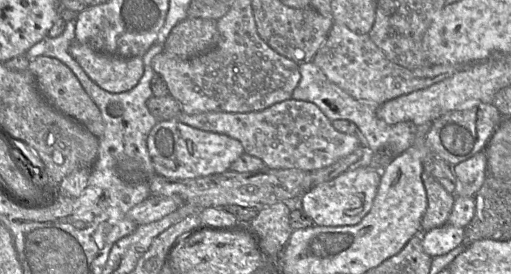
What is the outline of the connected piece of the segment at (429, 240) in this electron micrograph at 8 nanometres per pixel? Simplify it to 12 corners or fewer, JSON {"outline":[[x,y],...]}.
{"outline":[[444,224],[421,233],[432,258],[460,246],[464,228]]}

